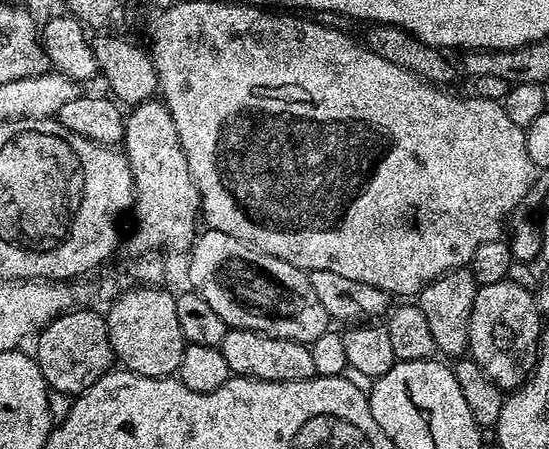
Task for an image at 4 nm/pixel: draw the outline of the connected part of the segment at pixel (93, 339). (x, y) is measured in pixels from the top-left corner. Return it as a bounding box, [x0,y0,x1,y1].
[33,308,116,396]

